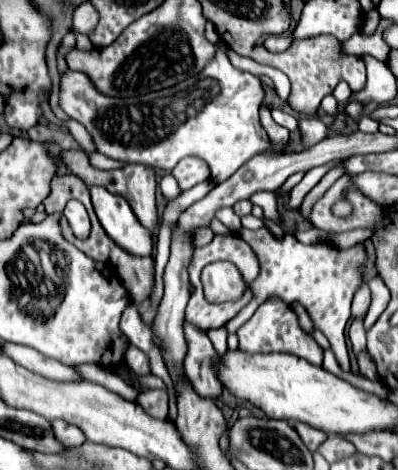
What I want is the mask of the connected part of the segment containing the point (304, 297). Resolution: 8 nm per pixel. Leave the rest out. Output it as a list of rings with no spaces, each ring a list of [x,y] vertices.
[[[265,227],[256,231],[241,229],[239,235],[255,249],[261,263],[261,273],[251,283],[253,299],[225,325],[228,333],[236,333],[239,327],[257,311],[257,307],[267,300],[267,297],[281,295],[281,299],[287,299],[289,303],[299,301],[305,305],[305,309],[313,319],[313,325],[327,335],[341,369],[351,371],[347,343],[345,343],[345,327],[351,317],[353,295],[363,283],[363,265],[367,261],[365,247],[357,243],[347,251],[343,251],[327,241],[315,245],[303,245],[289,233],[286,233],[283,239],[277,239]]]

